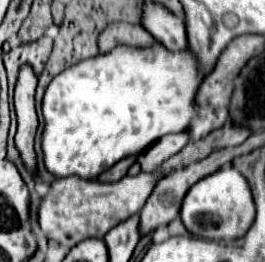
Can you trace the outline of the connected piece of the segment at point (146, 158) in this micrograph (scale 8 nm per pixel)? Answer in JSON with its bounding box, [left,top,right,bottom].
[137,132,189,170]

